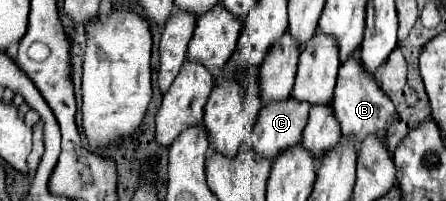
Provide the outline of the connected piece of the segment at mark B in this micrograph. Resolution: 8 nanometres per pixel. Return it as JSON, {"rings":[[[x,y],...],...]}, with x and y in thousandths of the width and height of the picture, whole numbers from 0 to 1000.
{"rings":[[[794,269],[776,308],[767,308],[767,328],[758,348],[758,408],[753,408],[753,438],[749,438],[744,527],[749,527],[753,587],[762,597],[767,667],[794,677],[803,706],[812,706],[825,667],[865,657],[870,647],[870,587],[883,577],[879,498],[857,458],[843,388],[821,358],[803,269]]]}

